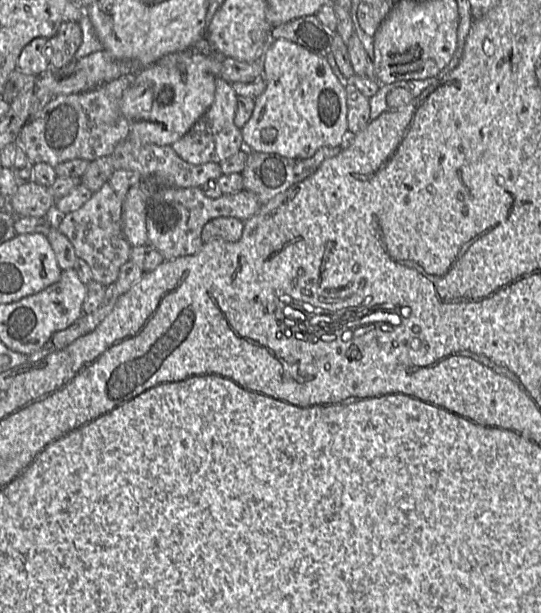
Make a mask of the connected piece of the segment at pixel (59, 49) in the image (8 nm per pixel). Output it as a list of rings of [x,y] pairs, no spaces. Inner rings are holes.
[[[64,22],[58,32],[48,39],[51,48],[50,70],[60,70],[75,60],[75,53],[82,42],[79,22]]]

